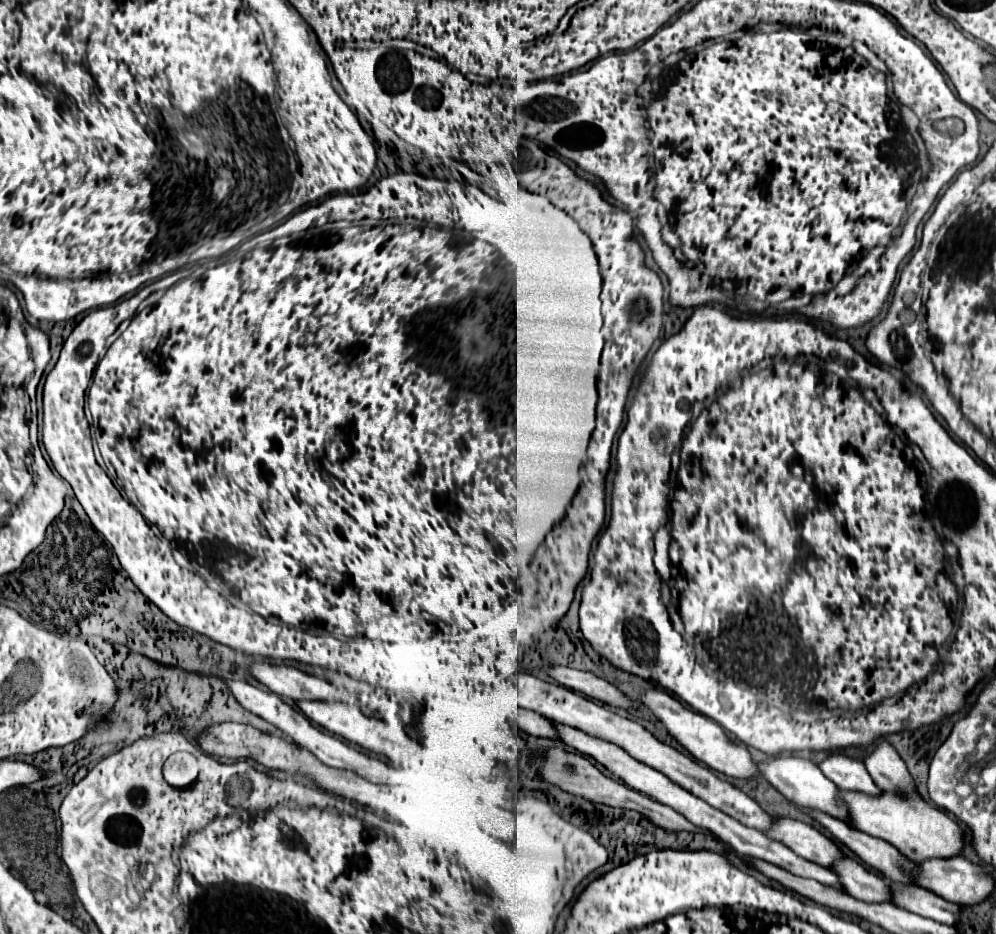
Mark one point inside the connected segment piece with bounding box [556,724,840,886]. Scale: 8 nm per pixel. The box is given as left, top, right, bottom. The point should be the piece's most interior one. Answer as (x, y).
(638, 776)

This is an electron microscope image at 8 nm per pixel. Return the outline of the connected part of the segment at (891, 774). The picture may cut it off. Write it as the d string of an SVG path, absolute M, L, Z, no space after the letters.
M888 742L876 744L872 754L866 754L862 762L880 790L914 790L916 788L916 784L912 782L906 770L906 764Z

